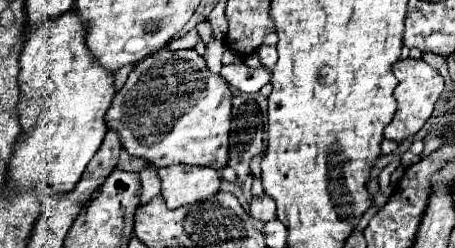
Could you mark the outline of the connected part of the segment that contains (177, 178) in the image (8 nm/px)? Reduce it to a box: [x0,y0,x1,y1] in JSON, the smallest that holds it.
[159,164,221,210]

